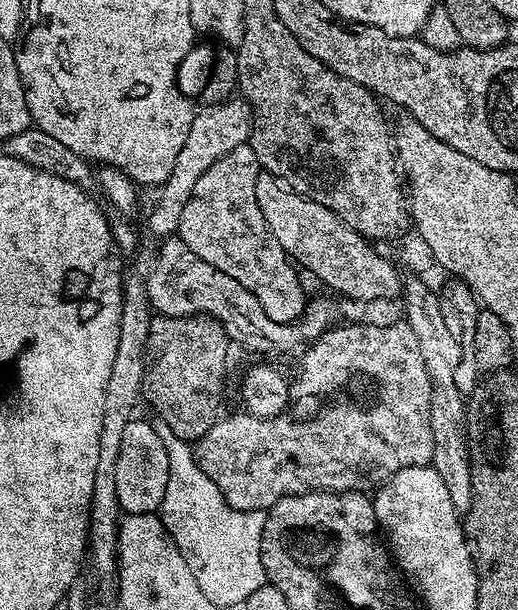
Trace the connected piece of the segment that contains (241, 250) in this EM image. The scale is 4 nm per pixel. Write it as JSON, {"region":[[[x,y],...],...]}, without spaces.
{"region":[[[250,144],[233,148],[233,152],[221,156],[221,160],[217,160],[217,164],[213,164],[184,197],[184,212],[181,213],[177,237],[190,250],[197,252],[197,256],[201,256],[205,264],[213,264],[213,268],[225,272],[225,276],[233,276],[233,280],[237,280],[241,288],[253,292],[261,308],[265,308],[265,316],[269,316],[269,320],[294,324],[303,315],[309,295],[303,291],[303,286],[295,275],[296,267],[281,244],[277,242],[276,236],[273,236],[261,208],[258,207],[256,189],[261,184],[259,174],[261,175],[261,167]]]}

